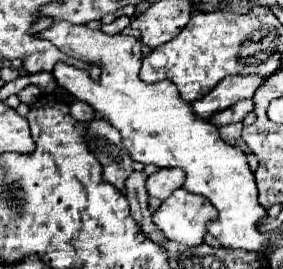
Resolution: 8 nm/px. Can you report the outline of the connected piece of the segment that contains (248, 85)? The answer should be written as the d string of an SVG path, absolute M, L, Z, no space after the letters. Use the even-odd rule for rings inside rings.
M229 76L229 78L223 78L217 84L217 88L209 90L209 94L191 102L191 108L193 108L197 118L209 120L213 114L233 106L235 102L239 102L243 98L253 98L255 90L259 88L259 84L263 84L263 80L265 78L257 78L257 76Z

